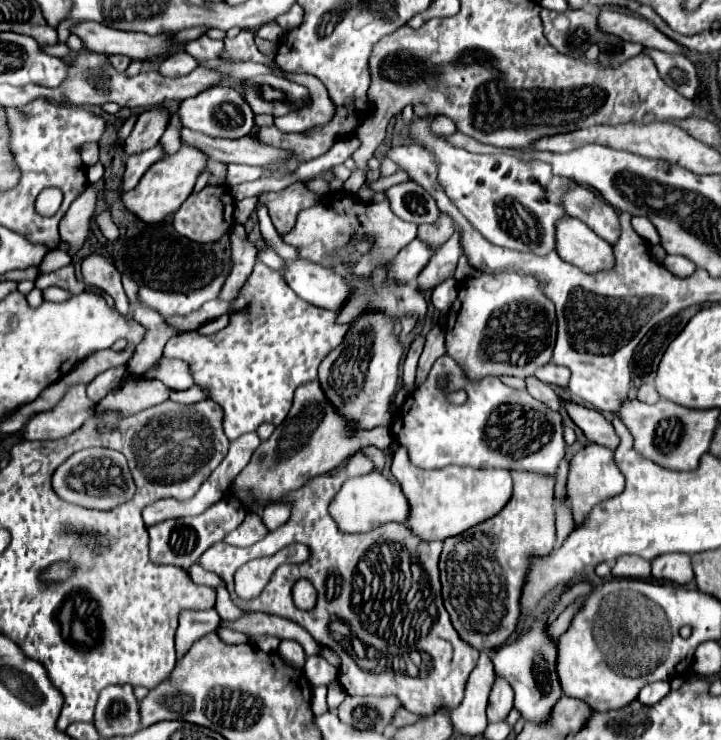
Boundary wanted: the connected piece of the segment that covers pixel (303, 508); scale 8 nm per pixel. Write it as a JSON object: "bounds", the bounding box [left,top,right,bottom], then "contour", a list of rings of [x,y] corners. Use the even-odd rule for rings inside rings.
{"bounds":[201,453,479,715],"contour":[[[357,453],[337,473],[323,473],[315,479],[309,479],[303,487],[299,487],[299,489],[295,489],[295,491],[291,491],[279,499],[279,503],[291,507],[291,519],[287,525],[281,525],[275,531],[269,531],[261,541],[257,541],[255,545],[245,547],[245,549],[231,547],[227,543],[215,543],[211,549],[207,549],[207,553],[203,553],[201,565],[209,571],[219,573],[219,577],[223,579],[231,599],[235,601],[235,605],[239,605],[243,609],[263,611],[263,613],[271,613],[271,615],[279,615],[279,617],[287,617],[291,621],[297,621],[301,627],[305,627],[313,635],[313,639],[319,645],[327,645],[329,649],[335,649],[335,653],[339,653],[339,657],[343,661],[341,669],[339,669],[339,683],[345,687],[345,691],[349,695],[359,695],[359,697],[393,695],[401,701],[401,707],[405,707],[407,711],[411,711],[415,715],[433,713],[435,709],[441,709],[441,707],[453,709],[463,701],[465,683],[467,683],[467,677],[479,659],[479,651],[473,649],[469,643],[459,639],[457,631],[453,629],[453,625],[449,621],[449,613],[443,607],[439,569],[437,569],[437,551],[435,551],[433,559],[431,557],[429,559],[419,557],[419,563],[421,563],[419,569],[413,569],[413,565],[415,565],[413,561],[409,561],[409,563],[399,561],[397,563],[399,557],[395,557],[395,553],[393,553],[393,563],[387,563],[387,561],[385,561],[385,565],[383,563],[367,563],[365,551],[371,545],[375,545],[375,531],[371,531],[371,533],[343,533],[343,531],[339,531],[337,523],[329,515],[329,503],[333,501],[333,497],[337,495],[337,491],[341,489],[345,479],[367,475],[371,471],[373,471],[373,461],[369,457],[365,457],[363,453]],[[293,543],[303,543],[311,549],[311,559],[307,563],[303,563],[303,565],[281,565],[273,573],[271,581],[265,585],[261,595],[255,599],[245,601],[245,599],[237,597],[235,587],[233,587],[233,575],[241,565],[245,565],[247,561],[251,561],[255,557],[273,555],[279,549],[293,545]],[[301,577],[309,579],[317,589],[317,605],[311,611],[297,609],[293,605],[293,599],[291,599],[291,587]],[[353,579],[355,579],[355,583],[361,583],[361,587],[371,589],[371,593],[373,593],[371,601],[381,603],[381,609],[359,609],[359,611],[353,609]]]}

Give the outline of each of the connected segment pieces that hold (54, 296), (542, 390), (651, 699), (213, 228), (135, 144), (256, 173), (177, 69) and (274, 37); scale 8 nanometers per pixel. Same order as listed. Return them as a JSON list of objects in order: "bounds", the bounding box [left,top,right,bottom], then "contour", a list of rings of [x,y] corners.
[{"bounds":[43,287,73,303],"contour":[[[49,287],[49,289],[43,291],[43,295],[45,295],[47,301],[59,301],[59,303],[63,303],[63,301],[71,299],[73,293],[67,291],[67,289],[61,289],[61,287]]]},{"bounds":[525,377,559,409],"contour":[[[527,377],[525,379],[525,385],[527,385],[527,393],[531,393],[535,399],[539,399],[539,401],[543,401],[547,407],[551,407],[551,409],[559,409],[559,397],[557,397],[557,393],[553,391],[553,387],[551,385],[547,385],[547,383],[541,383],[537,377]]]},{"bounds":[639,681,671,705],"contour":[[[655,681],[655,683],[649,683],[641,689],[639,701],[643,705],[655,705],[655,701],[661,701],[669,691],[671,691],[669,681]]]},{"bounds":[173,187,235,243],"contour":[[[205,187],[203,191],[187,197],[187,201],[175,213],[173,225],[179,235],[183,235],[195,243],[211,243],[211,241],[219,239],[227,229],[231,229],[233,209],[235,209],[235,199],[229,195],[229,191],[225,187]]]},{"bounds":[125,109,169,153],"contour":[[[147,109],[139,115],[131,135],[125,139],[125,153],[139,153],[161,139],[169,123],[169,109]]]},{"bounds":[227,165,281,185],"contour":[[[229,165],[229,171],[227,171],[227,181],[229,185],[239,185],[239,183],[245,183],[245,181],[255,181],[261,177],[261,173],[265,169],[277,169],[281,165],[273,165],[273,167],[241,167],[241,165]]]},{"bounds":[159,51,197,77],"contour":[[[177,51],[177,53],[173,53],[171,57],[167,57],[167,59],[161,63],[159,71],[161,71],[165,77],[183,77],[183,75],[191,73],[191,69],[195,69],[195,67],[197,67],[197,61],[195,61],[189,53]]]},{"bounds":[257,21,283,41],"contour":[[[273,21],[273,23],[267,23],[263,27],[257,29],[257,37],[261,39],[269,39],[269,41],[279,41],[279,37],[283,35],[283,29]]]}]

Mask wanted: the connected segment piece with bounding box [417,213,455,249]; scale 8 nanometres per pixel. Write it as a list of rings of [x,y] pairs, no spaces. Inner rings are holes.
[[[441,213],[435,223],[419,225],[417,237],[423,241],[431,241],[431,245],[435,245],[435,249],[437,249],[451,237],[453,231],[455,231],[455,221],[447,213]]]

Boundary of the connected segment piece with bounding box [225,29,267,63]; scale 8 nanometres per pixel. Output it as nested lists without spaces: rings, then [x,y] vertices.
[[[243,29],[237,37],[229,39],[225,37],[225,47],[227,47],[227,55],[231,59],[243,59],[243,61],[255,61],[255,63],[265,63],[265,55],[261,55],[255,47],[255,35],[253,31]]]

